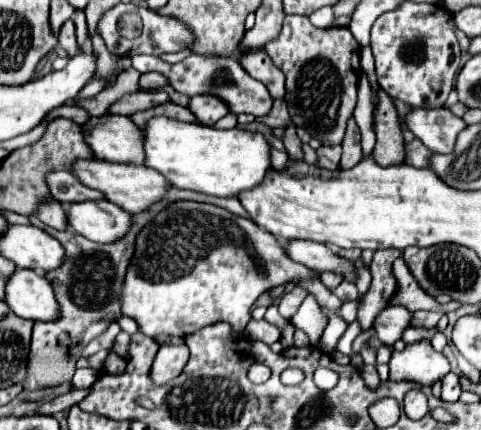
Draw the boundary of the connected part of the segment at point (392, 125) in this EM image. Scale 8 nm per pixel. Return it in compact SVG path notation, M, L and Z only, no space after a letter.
M379 90L379 106L375 112L375 134L377 134L377 144L371 156L377 164L383 167L401 164L405 158L401 124L393 100L383 90Z

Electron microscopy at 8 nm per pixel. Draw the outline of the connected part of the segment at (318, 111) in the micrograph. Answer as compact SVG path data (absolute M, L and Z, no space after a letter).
M285 16L282 30L275 40L265 44L267 54L279 70L287 76L287 108L295 126L305 128L313 138L329 146L341 144L345 134L345 124L357 104L357 80L359 80L359 44L355 42L348 27L317 28L307 16Z

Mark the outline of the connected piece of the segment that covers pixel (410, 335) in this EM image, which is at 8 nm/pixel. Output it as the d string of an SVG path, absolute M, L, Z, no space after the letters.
M411 326L411 328L405 330L403 340L405 340L407 344L411 344L411 342L419 342L419 340L431 340L437 332L439 332L437 328L415 328L415 326Z

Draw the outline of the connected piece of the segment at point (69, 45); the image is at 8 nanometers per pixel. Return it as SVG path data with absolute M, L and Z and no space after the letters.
M67 20L61 26L61 32L57 34L59 38L59 46L63 50L67 50L67 54L77 54L77 40L75 40L75 24L73 20Z

